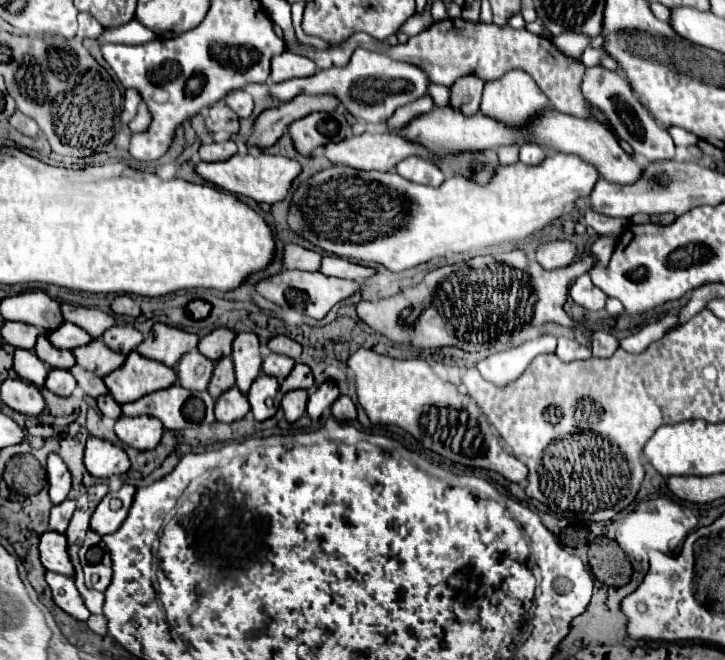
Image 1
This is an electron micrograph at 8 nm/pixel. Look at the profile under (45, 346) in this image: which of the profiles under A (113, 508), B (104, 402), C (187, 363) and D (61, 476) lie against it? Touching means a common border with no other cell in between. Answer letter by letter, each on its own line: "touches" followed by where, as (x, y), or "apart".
A: apart
B: apart
C: apart
D: apart

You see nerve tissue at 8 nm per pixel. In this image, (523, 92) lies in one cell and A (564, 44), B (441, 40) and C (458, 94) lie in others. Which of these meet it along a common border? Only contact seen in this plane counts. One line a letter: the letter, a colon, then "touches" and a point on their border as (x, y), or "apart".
A: apart
B: touches (530, 77)
C: touches (481, 95)

